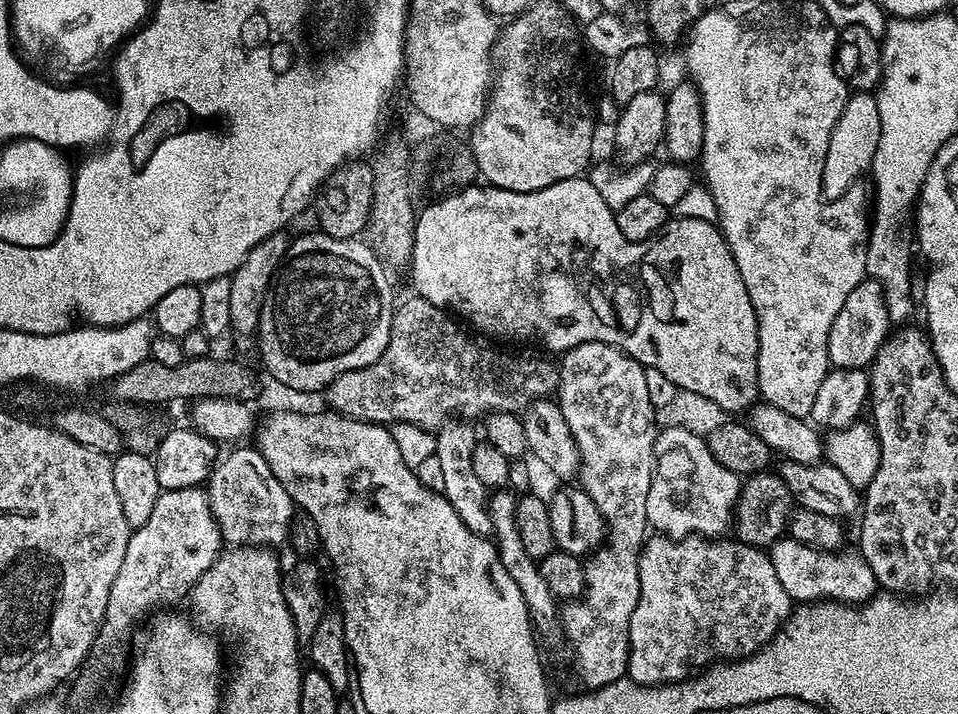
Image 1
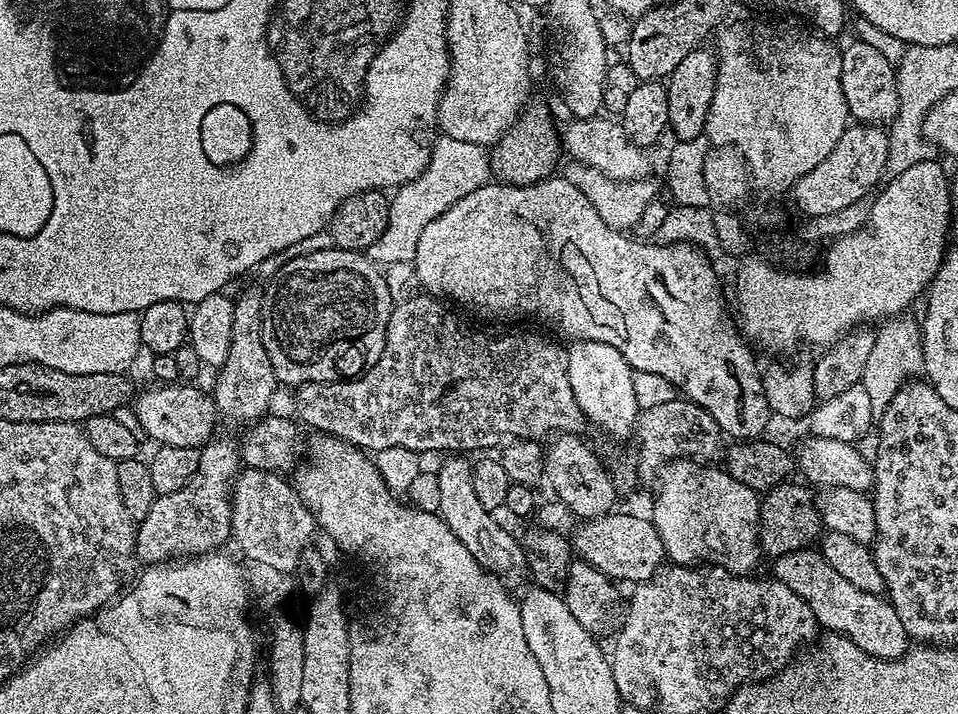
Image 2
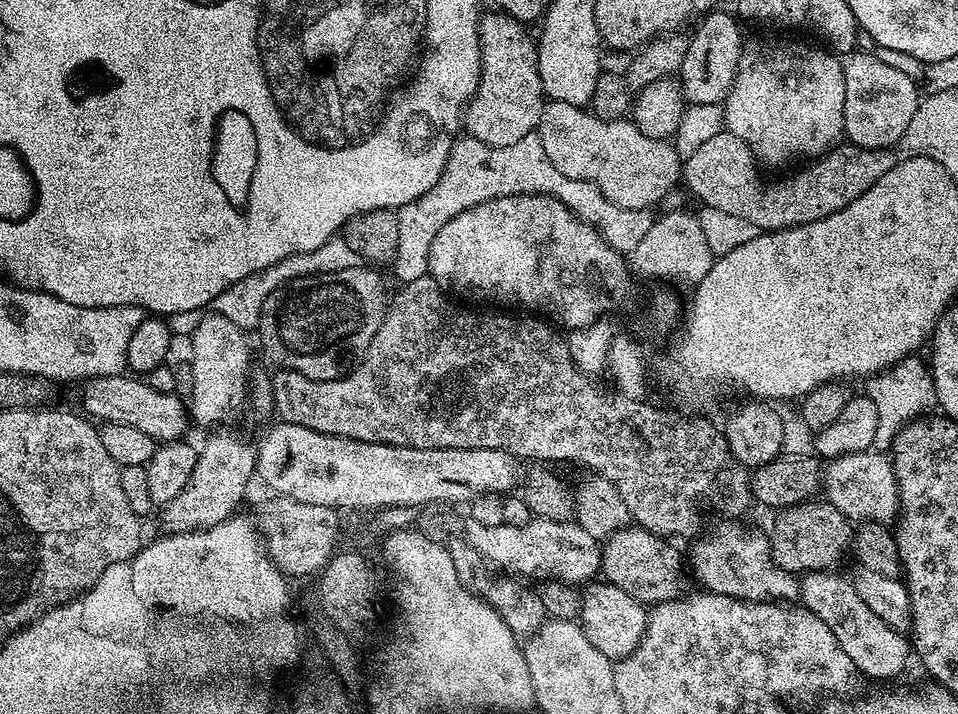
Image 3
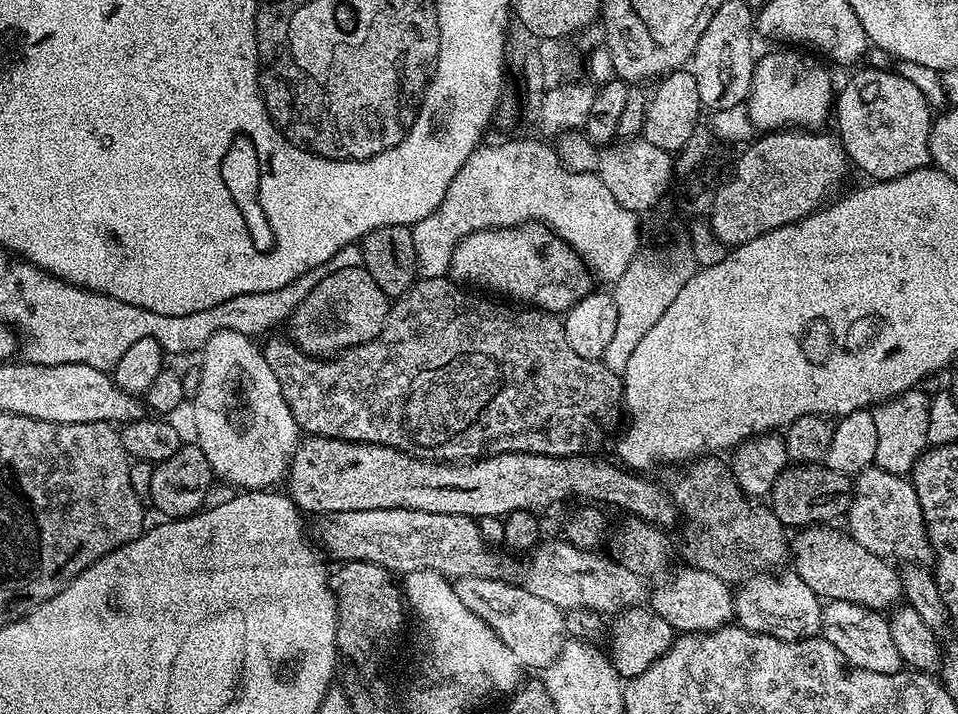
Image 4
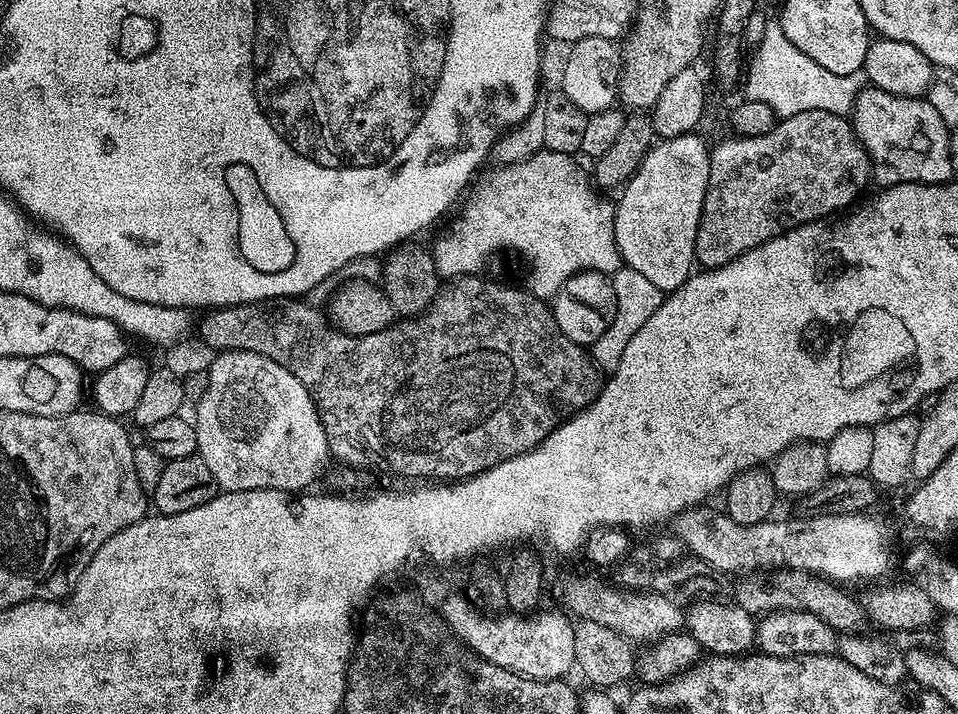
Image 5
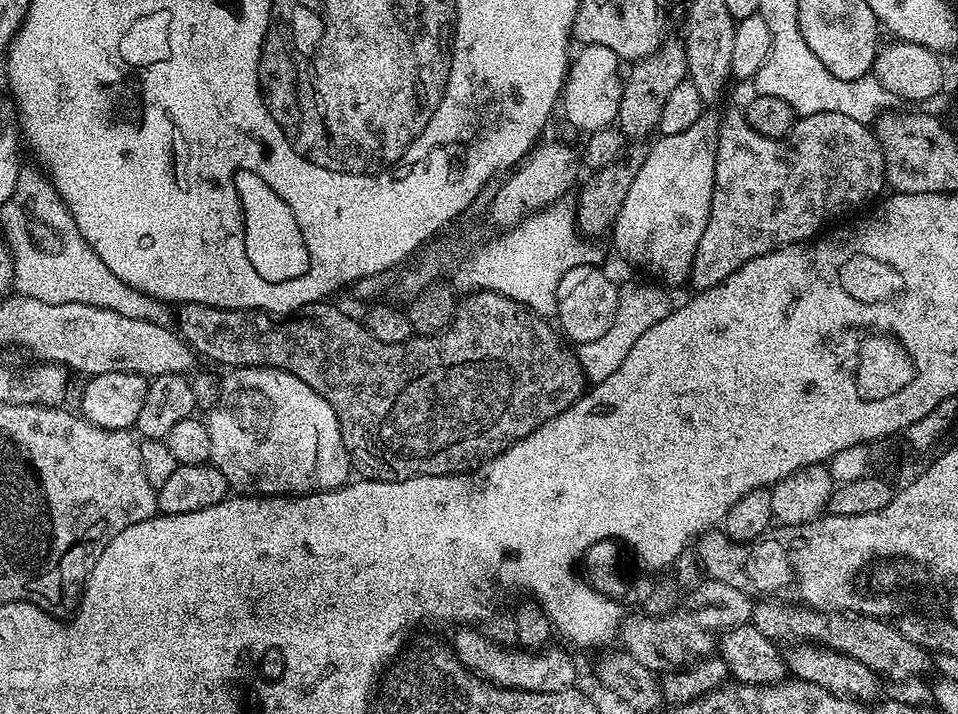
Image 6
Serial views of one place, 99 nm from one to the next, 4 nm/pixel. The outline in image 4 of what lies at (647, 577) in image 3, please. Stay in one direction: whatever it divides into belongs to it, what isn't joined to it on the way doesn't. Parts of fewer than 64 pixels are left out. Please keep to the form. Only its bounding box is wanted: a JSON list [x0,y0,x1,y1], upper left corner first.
[648,566,734,634]

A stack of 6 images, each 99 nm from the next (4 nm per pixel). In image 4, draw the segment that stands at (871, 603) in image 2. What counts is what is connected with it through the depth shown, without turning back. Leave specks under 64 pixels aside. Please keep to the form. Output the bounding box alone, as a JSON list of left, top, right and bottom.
[822,600,903,673]

